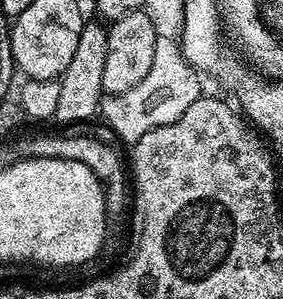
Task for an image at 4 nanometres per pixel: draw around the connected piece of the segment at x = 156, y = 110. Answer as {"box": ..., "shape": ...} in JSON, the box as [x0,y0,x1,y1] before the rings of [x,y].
{"box":[99,33,202,145],"shape":[[[165,33],[158,34],[155,41],[155,61],[151,61],[151,69],[147,73],[147,77],[143,77],[143,81],[139,81],[139,85],[135,85],[131,89],[127,89],[127,93],[119,93],[118,95],[105,95],[102,98],[99,108],[100,118],[105,118],[105,123],[122,139],[126,145],[132,145],[139,141],[139,137],[143,137],[143,133],[151,133],[151,129],[159,129],[163,125],[171,125],[179,117],[183,117],[183,113],[187,113],[191,101],[202,98],[201,83],[198,72],[185,60],[185,55],[181,51],[180,42],[176,38],[173,39]]]}

